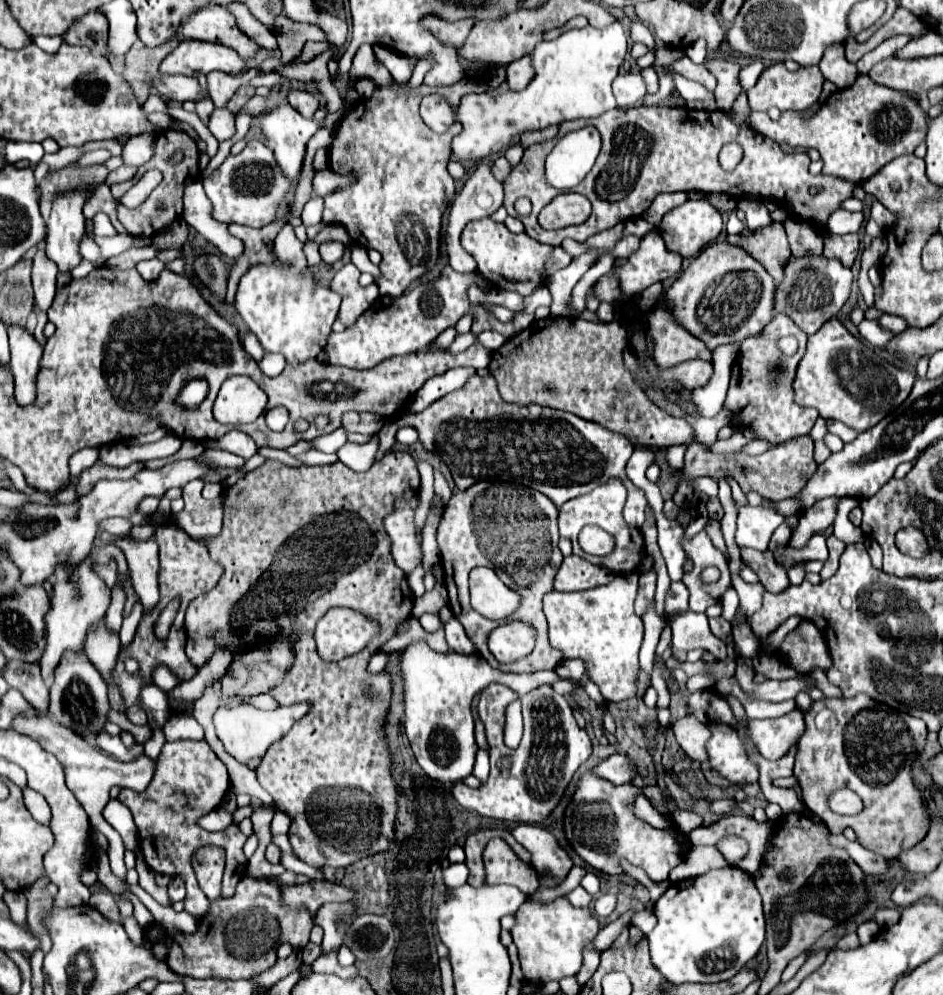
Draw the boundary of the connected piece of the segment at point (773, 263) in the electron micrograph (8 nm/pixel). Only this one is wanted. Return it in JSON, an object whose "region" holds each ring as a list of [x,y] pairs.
{"region":[[[778,209],[772,213],[772,223],[758,229],[752,237],[740,237],[740,235],[726,237],[730,243],[750,251],[750,255],[754,255],[754,259],[758,259],[766,267],[766,271],[772,275],[776,284],[780,284],[784,279],[784,267],[792,257],[782,221],[784,213]]]}

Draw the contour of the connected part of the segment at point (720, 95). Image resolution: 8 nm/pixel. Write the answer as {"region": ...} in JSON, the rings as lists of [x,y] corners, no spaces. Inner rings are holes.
{"region":[[[708,59],[704,65],[718,79],[718,87],[714,91],[718,109],[728,111],[732,107],[734,99],[742,93],[740,79],[738,79],[740,77],[740,69],[742,69],[740,63],[728,61],[728,59]]]}

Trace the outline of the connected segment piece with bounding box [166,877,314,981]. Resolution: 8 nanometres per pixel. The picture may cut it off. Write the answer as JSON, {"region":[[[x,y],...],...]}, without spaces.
{"region":[[[244,877],[230,899],[224,899],[220,893],[208,897],[212,905],[198,921],[198,929],[194,933],[174,933],[172,937],[166,965],[174,973],[194,979],[254,979],[276,965],[276,949],[282,943],[306,945],[314,927],[312,915],[284,907],[282,901],[272,901],[276,899],[276,891],[270,891],[268,879]]]}

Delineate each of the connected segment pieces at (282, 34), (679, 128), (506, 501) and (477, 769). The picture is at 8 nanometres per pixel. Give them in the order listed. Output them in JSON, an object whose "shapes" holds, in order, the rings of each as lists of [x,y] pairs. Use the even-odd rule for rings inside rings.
{"shapes":[[[[284,15],[276,17],[274,31],[276,31],[280,51],[282,51],[284,59],[288,59],[288,61],[292,61],[302,51],[302,45],[306,41],[321,42],[326,39],[324,33],[316,25],[294,23],[294,21],[286,19]]],[[[632,107],[632,109],[610,109],[596,119],[588,119],[602,135],[602,151],[600,157],[586,177],[574,191],[586,195],[592,203],[592,215],[582,225],[572,225],[558,231],[546,231],[538,225],[536,217],[540,209],[550,203],[560,191],[554,191],[544,179],[544,159],[548,151],[556,145],[560,133],[570,133],[576,129],[574,121],[562,123],[560,131],[554,139],[544,143],[530,145],[524,151],[522,161],[510,173],[510,179],[504,183],[504,207],[508,215],[516,217],[514,201],[518,197],[528,197],[532,201],[530,217],[520,217],[526,227],[526,233],[540,241],[558,247],[566,237],[574,241],[586,241],[588,237],[614,227],[620,221],[628,221],[632,217],[640,217],[648,211],[654,197],[658,193],[674,193],[674,191],[702,191],[702,193],[728,193],[740,199],[742,195],[760,193],[762,197],[772,195],[782,205],[792,205],[794,215],[806,221],[814,221],[822,225],[832,211],[840,207],[840,203],[852,197],[852,183],[842,179],[826,177],[826,175],[810,175],[808,165],[810,157],[806,153],[786,155],[778,147],[776,141],[764,137],[762,133],[750,127],[738,127],[726,119],[722,111],[694,111],[688,107],[672,109],[672,107]],[[736,141],[744,149],[744,157],[734,171],[724,171],[718,163],[720,149]],[[810,187],[818,189],[818,195],[810,195]]],[[[480,481],[466,491],[452,493],[446,509],[442,513],[442,521],[438,527],[438,547],[444,569],[450,569],[452,583],[458,595],[458,611],[456,619],[464,625],[466,635],[476,645],[478,653],[498,671],[502,673],[530,673],[530,669],[538,669],[538,663],[544,663],[544,653],[560,653],[548,643],[548,623],[542,611],[542,599],[546,593],[554,591],[554,577],[562,563],[562,553],[558,549],[558,507],[542,493],[524,489],[514,489],[506,485],[492,485],[490,481]],[[474,567],[494,567],[498,577],[506,585],[510,585],[520,595],[520,609],[516,617],[526,617],[538,631],[536,647],[526,657],[508,667],[502,667],[492,653],[484,645],[484,633],[490,633],[500,621],[492,621],[482,617],[470,605],[468,593],[468,573]]],[[[488,751],[477,752],[472,774],[480,779],[480,781],[486,781],[490,771],[489,753]]]]}

